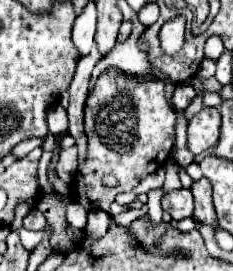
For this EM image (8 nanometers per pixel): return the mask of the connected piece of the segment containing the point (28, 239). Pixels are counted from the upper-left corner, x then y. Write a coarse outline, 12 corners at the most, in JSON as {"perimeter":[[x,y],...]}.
{"perimeter":[[18,231],[20,241],[28,252],[42,242],[47,231]]}

